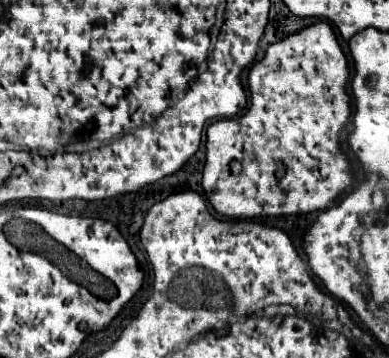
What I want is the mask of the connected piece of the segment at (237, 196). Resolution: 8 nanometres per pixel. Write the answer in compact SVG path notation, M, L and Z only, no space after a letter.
M317 21L269 45L265 57L249 69L247 83L251 101L245 113L229 119L217 119L207 129L203 189L215 211L231 219L305 215L327 209L327 205L353 185L353 165L339 145L339 133L351 115L347 81L347 57L327 21Z

